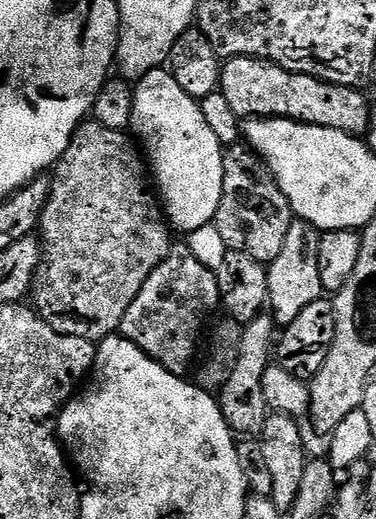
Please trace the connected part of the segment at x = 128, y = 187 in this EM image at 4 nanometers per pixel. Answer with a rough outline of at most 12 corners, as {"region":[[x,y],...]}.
{"region":[[77,128],[30,291],[54,332],[119,331],[173,253],[145,155]]}

